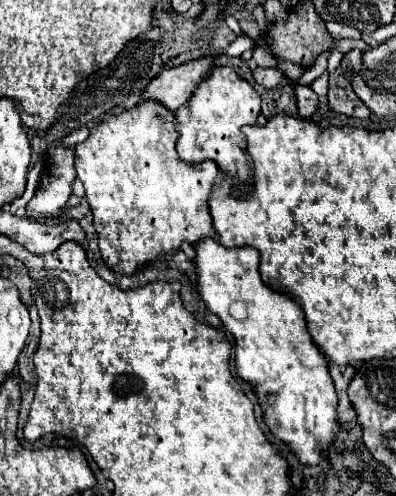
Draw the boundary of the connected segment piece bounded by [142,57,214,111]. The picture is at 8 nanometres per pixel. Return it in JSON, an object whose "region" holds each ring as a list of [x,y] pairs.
{"region":[[[200,57],[184,65],[164,69],[158,77],[150,81],[142,99],[156,99],[168,109],[176,111],[190,101],[196,87],[208,79],[210,69],[214,67],[214,57]]]}

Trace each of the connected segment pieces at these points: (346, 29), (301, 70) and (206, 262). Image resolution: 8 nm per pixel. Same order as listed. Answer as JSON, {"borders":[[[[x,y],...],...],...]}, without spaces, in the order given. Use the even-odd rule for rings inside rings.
{"borders":[[[[325,21],[325,27],[334,39],[361,39],[361,32],[350,25],[342,25],[336,21]]],[[[276,59],[276,65],[288,79],[300,79],[308,71],[308,67],[304,67],[304,65],[292,65],[292,61]]],[[[214,239],[196,241],[196,275],[198,275],[198,293],[204,299],[208,311],[220,317],[224,327],[232,333],[236,341],[236,371],[242,379],[252,381],[256,385],[256,395],[264,409],[264,421],[274,433],[274,437],[282,439],[292,447],[296,457],[306,465],[320,463],[320,453],[328,449],[338,433],[336,423],[336,391],[332,377],[328,373],[328,361],[312,341],[306,331],[304,311],[300,305],[288,295],[272,291],[258,273],[260,253],[252,247],[236,247],[228,249]]]]}

